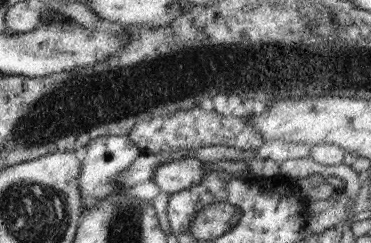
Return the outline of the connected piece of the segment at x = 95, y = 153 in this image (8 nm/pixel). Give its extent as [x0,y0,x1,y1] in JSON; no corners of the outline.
[78,136,143,211]

